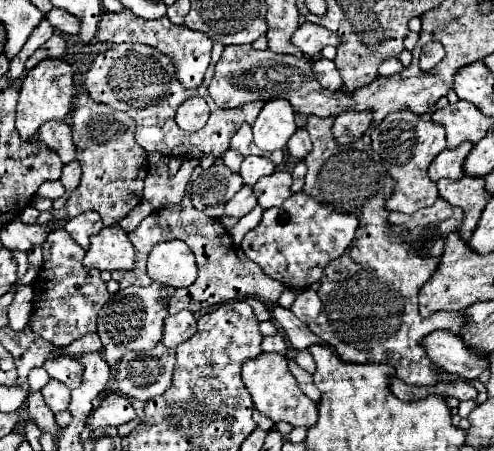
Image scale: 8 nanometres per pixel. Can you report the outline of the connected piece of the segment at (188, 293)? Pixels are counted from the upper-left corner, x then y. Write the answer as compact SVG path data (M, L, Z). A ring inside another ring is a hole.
M190 193L184 195L180 205L172 205L168 209L158 209L154 211L150 217L146 217L142 221L142 225L138 225L136 231L132 231L130 241L136 249L136 267L132 271L112 271L112 279L118 281L120 289L126 289L130 285L150 285L150 277L146 275L146 257L152 249L152 245L160 243L160 241L170 241L170 239L180 239L184 241L192 253L196 255L196 263L198 263L198 279L184 289L176 289L172 299L170 299L170 313L178 313L182 309L188 309L192 313L202 311L202 309L210 309L214 305L220 303L228 303L228 301L236 301L236 299L248 299L248 297L256 297L260 301L268 301L268 303L276 303L278 297L284 291L284 285L266 277L264 271L256 265L244 265L236 259L236 251L232 249L232 239L228 235L228 231L214 219L206 217L202 211L198 211L192 205Z

